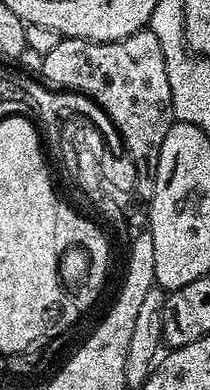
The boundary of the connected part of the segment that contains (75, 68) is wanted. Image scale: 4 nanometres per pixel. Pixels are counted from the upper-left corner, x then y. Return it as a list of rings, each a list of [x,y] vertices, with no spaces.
[[[148,30],[131,34],[122,40],[111,42],[95,42],[70,36],[63,38],[51,54],[43,58],[43,70],[40,75],[46,85],[57,90],[68,90],[89,97],[109,117],[109,123],[121,135],[125,143],[124,151],[133,160],[137,168],[137,183],[140,191],[152,193],[153,177],[157,174],[157,159],[163,146],[163,138],[167,138],[167,130],[175,122],[173,103],[171,102],[171,85],[167,82],[167,66],[163,62],[163,49],[159,46],[159,38]]]

